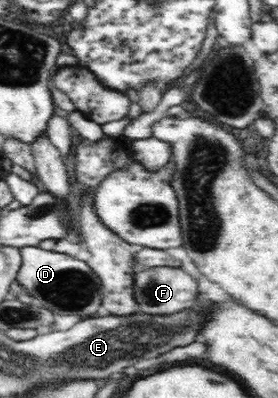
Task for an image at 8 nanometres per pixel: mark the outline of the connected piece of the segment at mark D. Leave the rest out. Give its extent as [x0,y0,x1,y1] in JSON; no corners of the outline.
[16,246,102,317]

